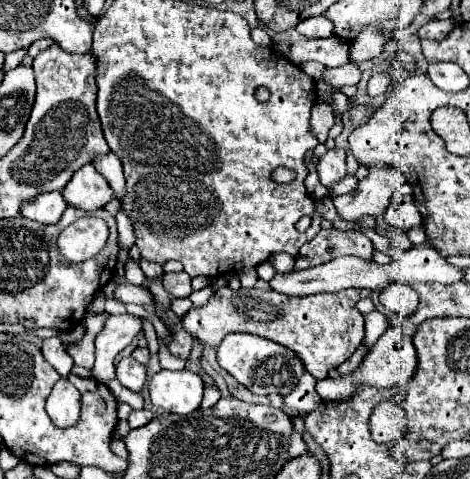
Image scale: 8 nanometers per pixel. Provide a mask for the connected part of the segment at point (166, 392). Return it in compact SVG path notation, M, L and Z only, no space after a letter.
M160 370L148 380L150 400L154 406L172 414L190 414L200 408L204 382L190 370Z

